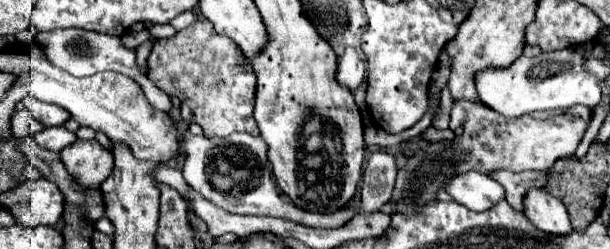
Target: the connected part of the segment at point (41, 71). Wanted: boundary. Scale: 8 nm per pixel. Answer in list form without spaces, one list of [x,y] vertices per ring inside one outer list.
[[[31,45],[29,59],[33,59],[29,67],[31,75],[31,93],[47,103],[55,103],[71,113],[71,117],[83,125],[91,127],[93,131],[105,133],[111,143],[121,143],[133,151],[137,159],[143,161],[155,161],[155,163],[167,163],[181,155],[179,147],[179,133],[175,129],[175,121],[169,117],[169,113],[155,111],[151,103],[145,99],[141,87],[115,71],[95,73],[89,77],[73,77],[57,67],[53,67],[39,45]]]

